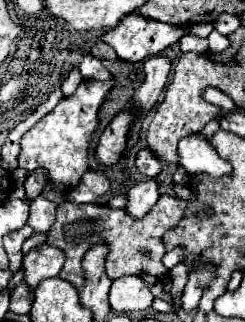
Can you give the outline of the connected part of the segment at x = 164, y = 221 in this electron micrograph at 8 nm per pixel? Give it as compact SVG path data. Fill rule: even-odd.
M163 194L143 218L133 218L125 208L109 208L103 204L75 204L75 202L59 204L57 220L49 230L49 238L47 238L51 246L57 246L59 250L65 252L65 264L59 272L59 278L69 280L77 290L83 288L85 286L83 258L87 250L91 250L97 244L107 244L109 252L105 258L105 274L109 276L109 280L127 274L129 276L149 274L155 280L159 280L159 276L169 272L161 262L165 256L163 236L179 226L179 222L185 218L185 208L187 208L185 200L169 194Z

